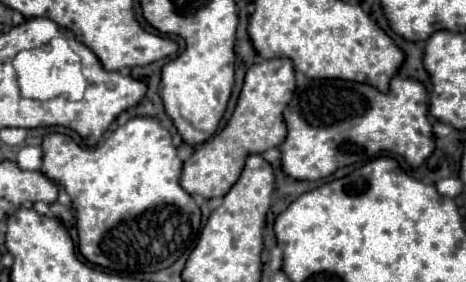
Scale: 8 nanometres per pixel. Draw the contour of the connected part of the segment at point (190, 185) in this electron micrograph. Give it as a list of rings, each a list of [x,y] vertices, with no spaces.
[[[273,58],[253,64],[245,74],[245,84],[231,122],[211,140],[201,144],[185,162],[181,176],[183,188],[193,196],[225,196],[225,192],[229,192],[229,188],[239,180],[249,154],[263,154],[265,150],[283,144],[287,136],[283,110],[293,98],[295,88],[295,68],[289,58]]]

